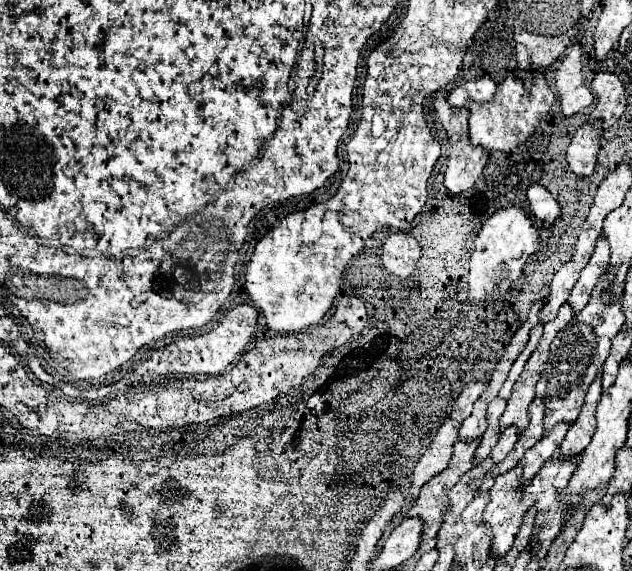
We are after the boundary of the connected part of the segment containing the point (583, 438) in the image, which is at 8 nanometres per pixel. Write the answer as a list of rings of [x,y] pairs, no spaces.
[[[600,376],[590,384],[590,390],[586,394],[584,406],[580,410],[578,420],[568,428],[564,442],[560,446],[560,456],[562,458],[572,458],[582,454],[582,450],[590,442],[590,434],[594,434],[594,406],[598,404],[598,398],[602,394],[602,382]]]

